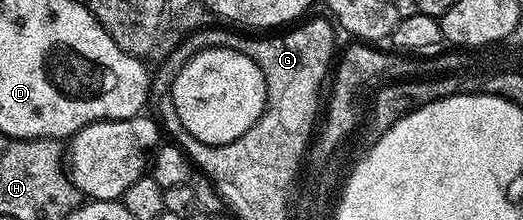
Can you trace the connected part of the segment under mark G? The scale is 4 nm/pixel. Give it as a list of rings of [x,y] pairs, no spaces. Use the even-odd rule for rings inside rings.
[[[304,19],[302,23],[295,26],[300,26],[300,28],[292,27],[287,30],[292,30],[292,32],[287,32],[284,36],[267,34],[264,35],[267,36],[264,40],[254,40],[251,36],[238,36],[237,33],[230,32],[230,30],[235,31],[230,27],[227,27],[227,29],[212,26],[203,29],[201,32],[192,32],[191,35],[182,37],[178,41],[177,51],[169,53],[163,60],[161,72],[166,77],[165,79],[171,80],[182,70],[185,62],[189,62],[204,48],[208,46],[212,48],[232,48],[235,52],[243,52],[250,60],[257,62],[257,66],[265,78],[267,104],[264,106],[259,120],[253,122],[253,126],[249,126],[249,130],[245,130],[245,134],[241,134],[241,138],[237,138],[228,144],[203,144],[197,138],[193,138],[193,134],[189,134],[189,130],[185,130],[185,126],[181,126],[181,118],[177,118],[177,110],[173,106],[170,91],[163,90],[163,93],[159,96],[159,116],[157,115],[157,120],[162,131],[166,135],[168,132],[171,135],[168,137],[186,152],[192,165],[198,171],[200,168],[201,171],[199,172],[210,181],[214,191],[220,197],[225,195],[225,182],[235,186],[235,194],[245,192],[243,188],[249,188],[249,194],[257,194],[257,182],[281,182],[281,186],[285,186],[285,184],[288,184],[287,180],[291,180],[291,168],[295,168],[295,160],[299,160],[299,148],[303,148],[303,140],[307,140],[307,128],[311,128],[311,116],[318,116],[321,112],[319,91],[323,88],[323,79],[326,76],[328,79],[329,69],[332,67],[331,55],[335,52],[335,32],[337,33],[336,25],[330,19],[327,19],[328,21],[306,20]]]

